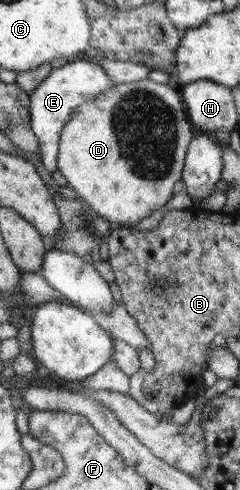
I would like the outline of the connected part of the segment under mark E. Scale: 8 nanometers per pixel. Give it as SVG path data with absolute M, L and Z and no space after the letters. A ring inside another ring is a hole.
M82 58L73 62L69 61L57 69L52 68L47 79L41 81L35 91L29 93L31 96L31 107L29 107L31 128L33 128L33 132L41 144L41 159L47 171L53 173L56 170L61 131L63 131L65 123L73 117L75 109L85 105L85 103L93 103L99 95L107 93L115 85L117 82L111 80L111 76L95 59L86 60Z

